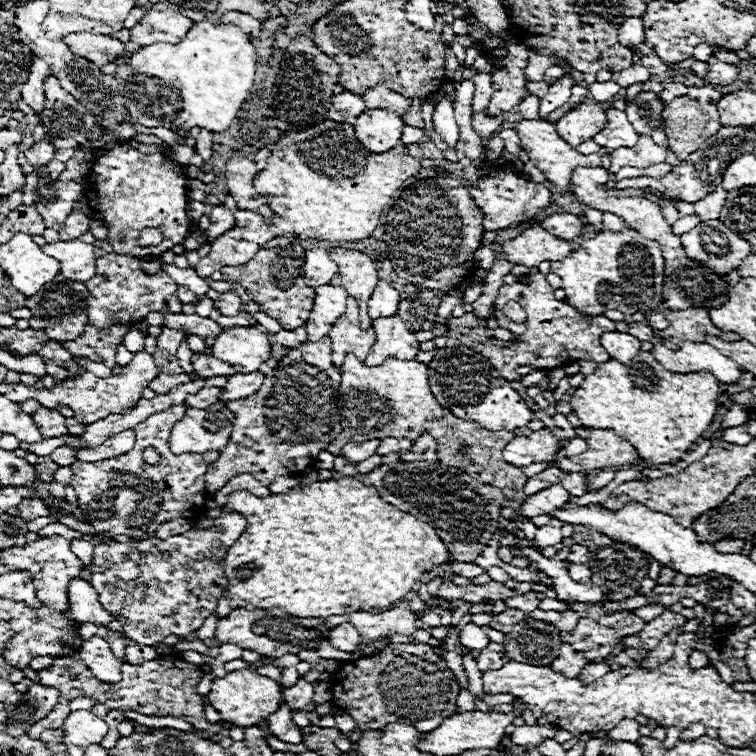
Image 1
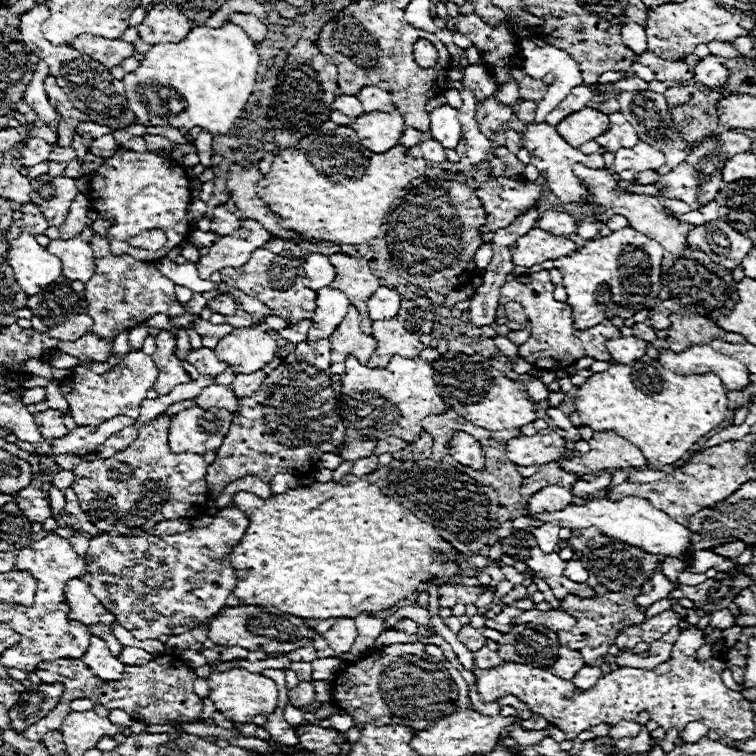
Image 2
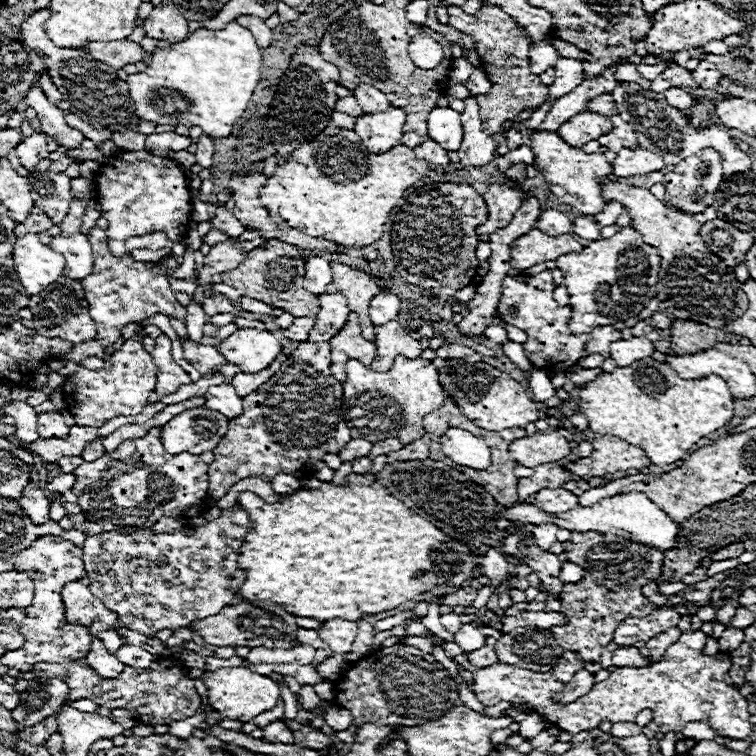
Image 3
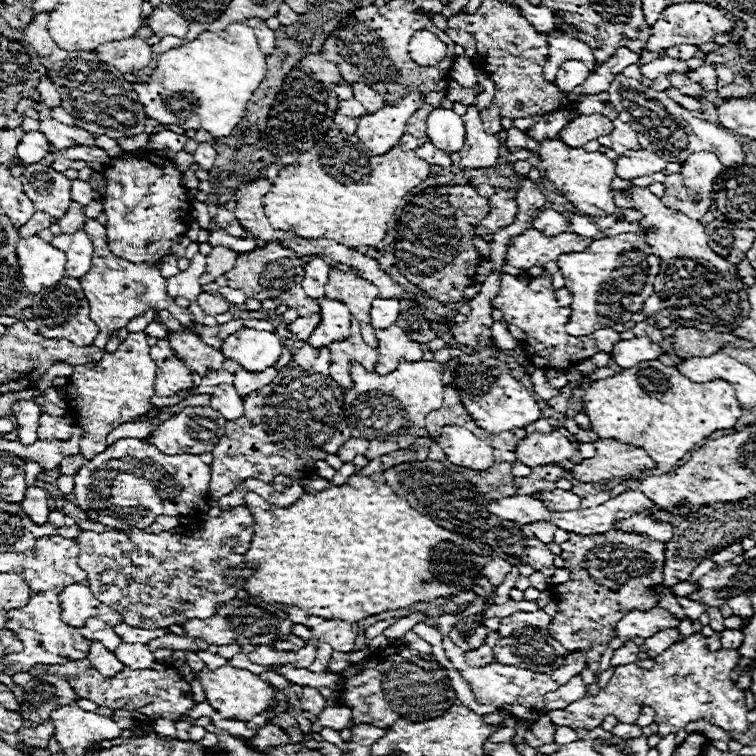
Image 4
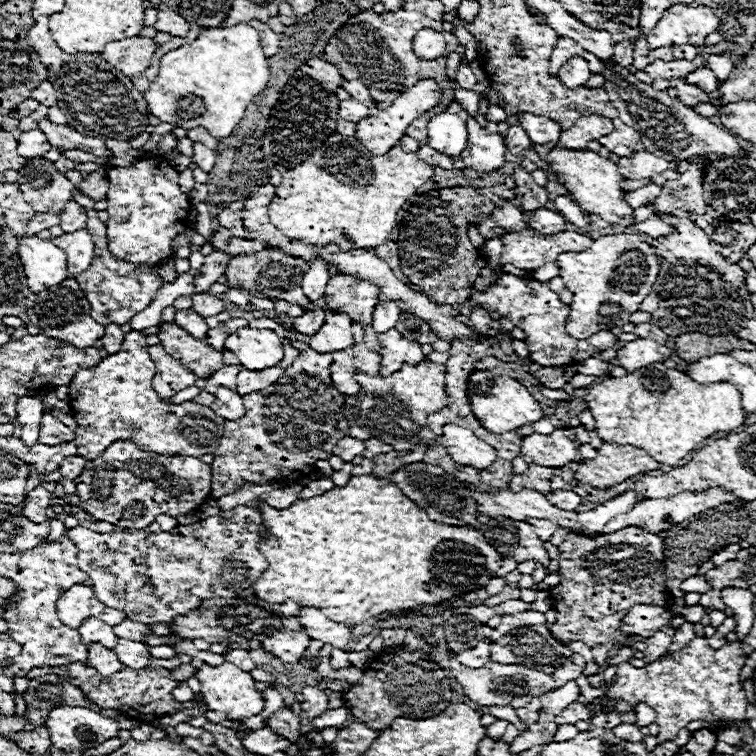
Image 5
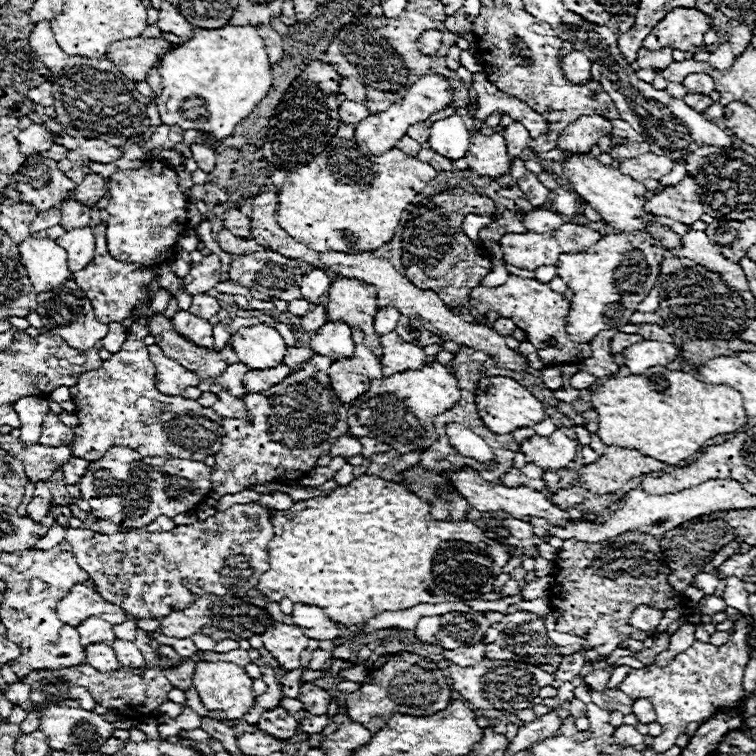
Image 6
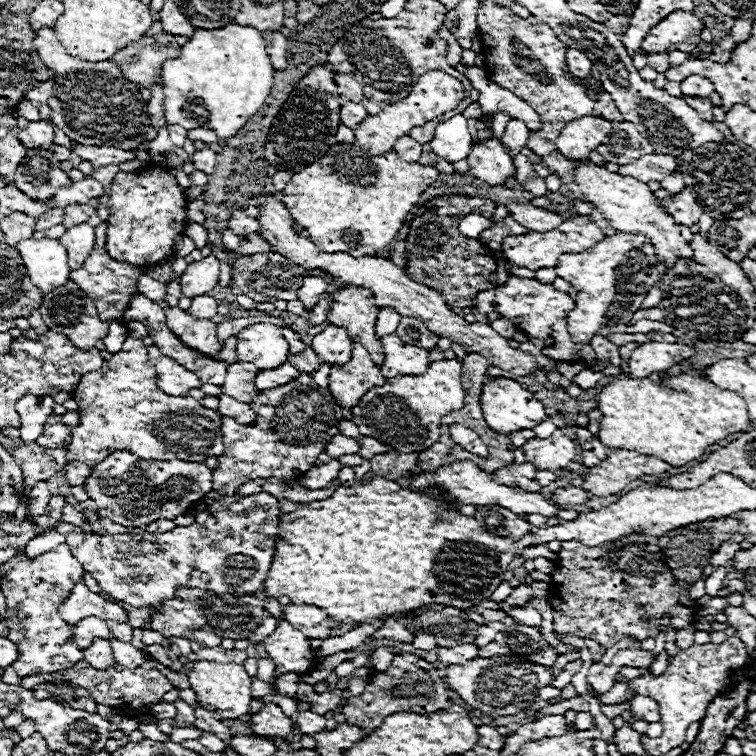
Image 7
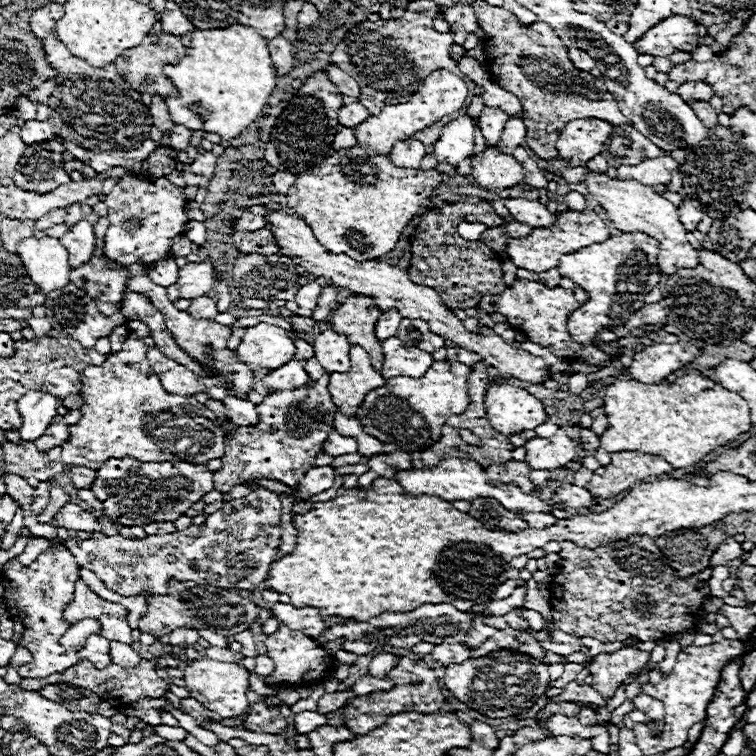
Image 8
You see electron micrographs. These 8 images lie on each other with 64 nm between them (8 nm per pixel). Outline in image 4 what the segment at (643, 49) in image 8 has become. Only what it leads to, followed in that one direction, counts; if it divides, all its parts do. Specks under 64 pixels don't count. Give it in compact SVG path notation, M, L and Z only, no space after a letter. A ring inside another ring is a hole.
M682 2L682 4L672 4L660 12L658 22L652 26L650 38L646 42L648 52L658 52L666 50L670 46L682 46L682 44L692 44L692 46L702 46L710 42L716 34L726 34L732 30L734 22L724 16L722 10L704 4L704 2Z

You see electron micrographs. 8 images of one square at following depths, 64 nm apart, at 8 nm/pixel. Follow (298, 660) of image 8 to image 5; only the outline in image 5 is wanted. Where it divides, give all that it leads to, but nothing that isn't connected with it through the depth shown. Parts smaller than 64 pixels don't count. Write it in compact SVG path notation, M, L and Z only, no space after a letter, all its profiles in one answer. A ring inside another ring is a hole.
M284 626L280 630L272 630L272 634L264 636L262 640L264 650L280 658L284 664L298 664L308 644L310 638L304 634L304 630L290 630Z

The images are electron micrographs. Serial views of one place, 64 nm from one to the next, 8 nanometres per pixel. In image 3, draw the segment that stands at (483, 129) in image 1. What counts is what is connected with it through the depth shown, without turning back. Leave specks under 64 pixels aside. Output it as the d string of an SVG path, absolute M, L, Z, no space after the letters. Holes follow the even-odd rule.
M484 2L473 16L468 16L460 8L454 8L454 6L448 8L448 16L450 16L448 20L450 26L474 38L476 52L482 62L480 68L488 74L488 80L492 82L490 94L486 98L478 98L480 120L482 120L484 132L488 134L502 132L502 122L514 120L526 108L536 110L548 100L548 86L540 80L540 76L530 72L528 52L534 40L530 34L526 34L522 26L516 24L516 20L510 14L506 14L500 6Z

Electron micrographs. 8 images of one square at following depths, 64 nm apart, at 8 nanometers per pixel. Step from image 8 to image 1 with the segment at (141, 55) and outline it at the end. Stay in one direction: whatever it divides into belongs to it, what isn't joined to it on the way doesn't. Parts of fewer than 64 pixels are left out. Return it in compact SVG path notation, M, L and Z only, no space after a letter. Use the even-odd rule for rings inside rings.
M80 32L80 34L70 34L64 38L68 48L96 66L104 66L114 62L116 58L126 56L124 52L124 42L110 38L110 36L100 36L100 34L90 34L90 32Z

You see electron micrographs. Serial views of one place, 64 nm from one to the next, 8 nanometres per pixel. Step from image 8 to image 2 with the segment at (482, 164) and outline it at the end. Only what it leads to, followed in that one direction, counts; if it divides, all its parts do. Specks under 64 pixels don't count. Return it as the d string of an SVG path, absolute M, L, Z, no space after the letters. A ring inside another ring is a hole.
M464 88L460 92L462 96L462 108L458 110L458 120L462 124L462 140L460 148L456 148L458 156L466 164L480 164L486 162L492 156L492 142L480 132L476 122L476 98L474 94Z

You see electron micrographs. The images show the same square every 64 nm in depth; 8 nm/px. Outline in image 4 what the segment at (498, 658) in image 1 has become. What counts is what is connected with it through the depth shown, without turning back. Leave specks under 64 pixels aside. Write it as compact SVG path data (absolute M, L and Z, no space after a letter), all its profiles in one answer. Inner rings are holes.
M482 644L480 648L476 648L472 652L466 652L464 660L466 660L466 664L472 664L472 666L484 666L484 664L494 662L494 652L488 644Z

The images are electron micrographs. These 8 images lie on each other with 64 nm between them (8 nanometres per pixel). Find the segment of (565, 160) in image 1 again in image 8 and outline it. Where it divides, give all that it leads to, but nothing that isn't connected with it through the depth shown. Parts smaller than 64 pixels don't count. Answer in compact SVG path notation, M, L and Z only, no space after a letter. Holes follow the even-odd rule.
M590 172L586 178L586 188L606 210L608 220L614 222L614 228L618 228L620 232L644 232L648 236L654 236L662 244L662 260L658 260L658 268L664 276L670 276L680 268L696 268L700 264L698 250L686 240L686 228L680 222L678 208L656 194L650 186L644 186L636 180L618 180L608 178L606 174Z

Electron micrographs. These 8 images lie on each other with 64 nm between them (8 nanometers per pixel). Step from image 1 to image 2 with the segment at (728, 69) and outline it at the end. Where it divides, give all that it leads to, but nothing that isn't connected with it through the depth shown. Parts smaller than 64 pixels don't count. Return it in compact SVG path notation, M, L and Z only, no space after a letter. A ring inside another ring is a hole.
M706 56L698 62L698 66L694 68L694 80L704 84L706 88L716 88L716 86L724 86L728 80L728 70L716 62L716 56Z

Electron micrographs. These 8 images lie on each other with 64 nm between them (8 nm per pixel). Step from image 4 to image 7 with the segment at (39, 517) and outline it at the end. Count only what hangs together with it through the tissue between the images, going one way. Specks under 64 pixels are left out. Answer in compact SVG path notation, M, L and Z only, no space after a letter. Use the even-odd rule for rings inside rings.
M40 482L32 488L32 500L30 500L30 506L28 506L28 512L32 516L40 516L44 514L48 502L50 502L50 490L48 490L48 484L46 482Z

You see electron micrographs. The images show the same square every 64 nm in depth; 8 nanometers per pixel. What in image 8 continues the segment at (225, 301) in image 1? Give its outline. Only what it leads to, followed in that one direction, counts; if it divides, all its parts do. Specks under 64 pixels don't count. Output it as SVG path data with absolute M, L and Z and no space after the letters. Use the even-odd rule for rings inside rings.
M202 296L202 298L194 298L190 302L190 308L186 310L190 316L196 316L196 318L216 318L218 314L218 308L216 308L216 300L208 298L208 296Z

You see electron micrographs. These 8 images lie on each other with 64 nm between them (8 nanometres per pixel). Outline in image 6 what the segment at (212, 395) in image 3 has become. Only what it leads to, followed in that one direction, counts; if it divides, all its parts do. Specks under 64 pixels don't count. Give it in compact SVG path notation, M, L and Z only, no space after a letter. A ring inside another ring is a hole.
M218 392L218 402L212 408L222 418L242 418L244 420L248 416L248 408L244 406L244 402L230 396L228 392Z

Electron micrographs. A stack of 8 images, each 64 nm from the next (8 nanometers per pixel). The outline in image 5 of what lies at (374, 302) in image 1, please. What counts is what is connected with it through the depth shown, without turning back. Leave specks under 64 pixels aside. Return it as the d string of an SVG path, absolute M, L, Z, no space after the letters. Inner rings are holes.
M384 302L378 304L372 316L372 328L380 334L380 332L388 332L390 328L394 328L396 320L400 316L400 308L394 302Z

